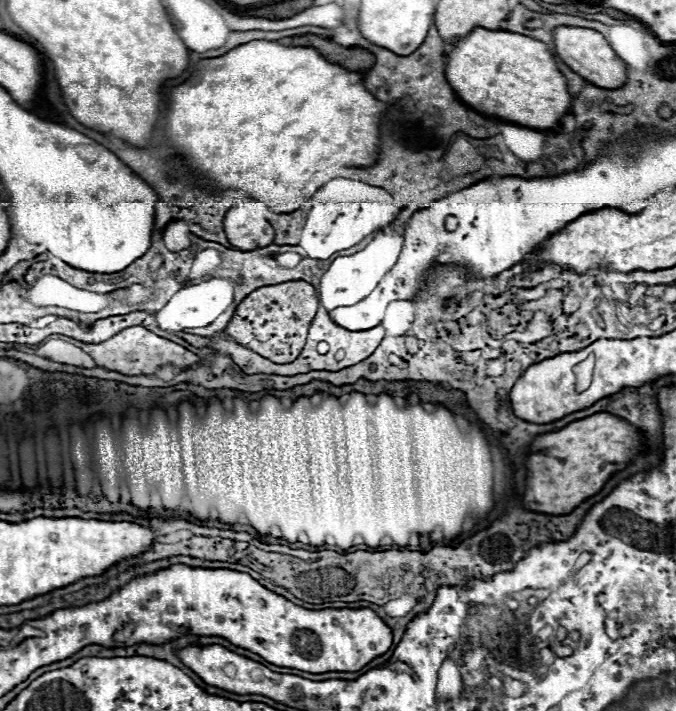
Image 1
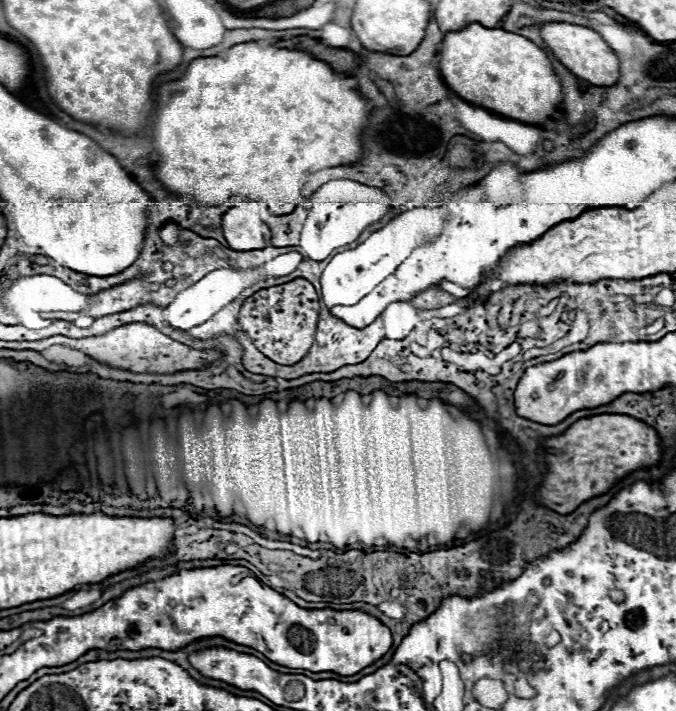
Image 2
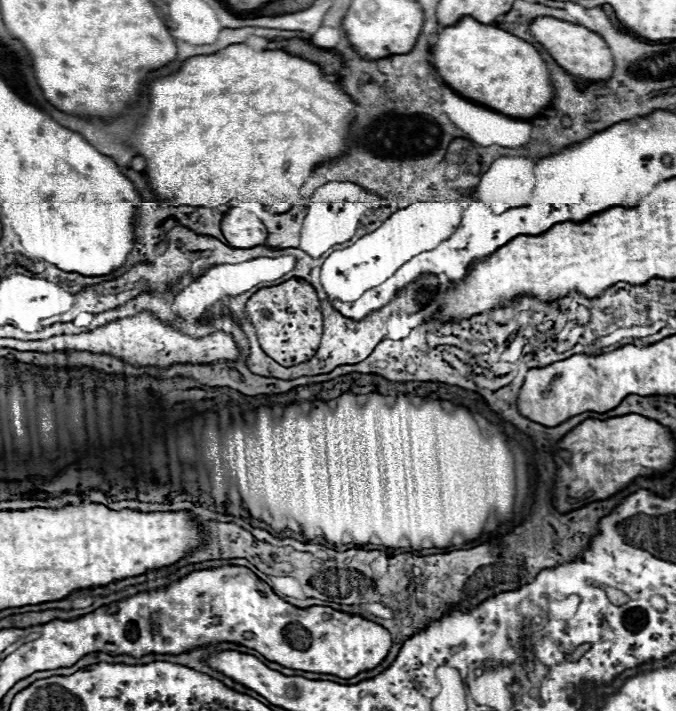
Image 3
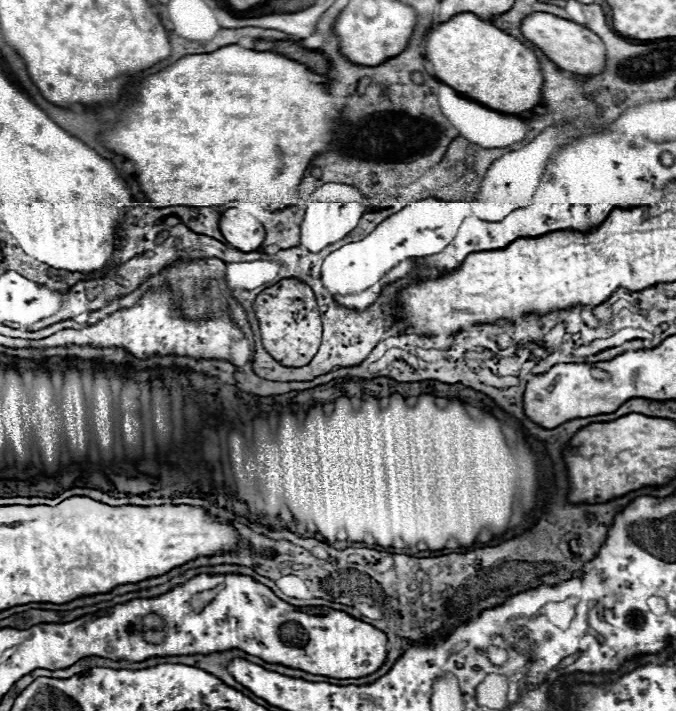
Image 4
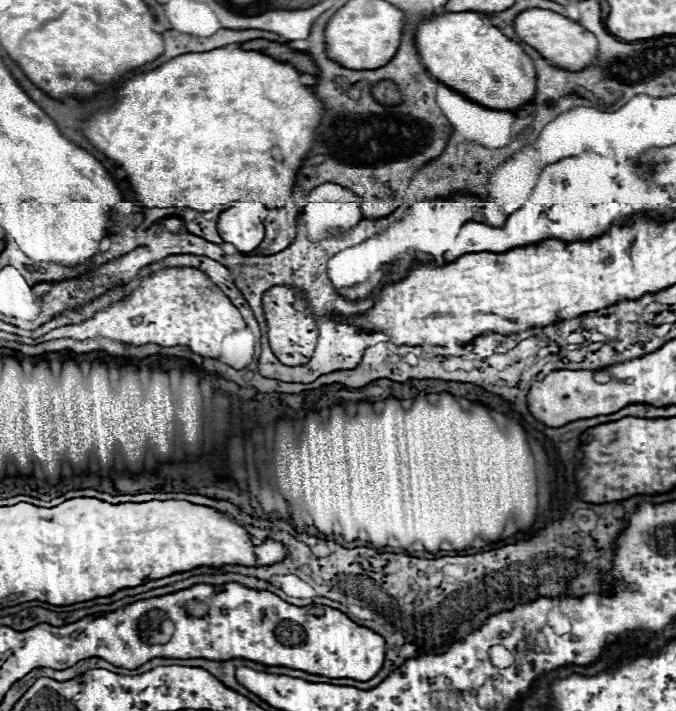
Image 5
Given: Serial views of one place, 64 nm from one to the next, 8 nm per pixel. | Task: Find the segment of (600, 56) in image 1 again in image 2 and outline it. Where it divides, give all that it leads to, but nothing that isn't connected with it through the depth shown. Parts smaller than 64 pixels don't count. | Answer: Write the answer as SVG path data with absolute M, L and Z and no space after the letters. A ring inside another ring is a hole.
M550 22L542 26L542 38L552 50L552 54L578 78L588 80L594 86L614 86L620 78L620 62L612 48L602 40L602 36L590 28L564 24L564 22Z

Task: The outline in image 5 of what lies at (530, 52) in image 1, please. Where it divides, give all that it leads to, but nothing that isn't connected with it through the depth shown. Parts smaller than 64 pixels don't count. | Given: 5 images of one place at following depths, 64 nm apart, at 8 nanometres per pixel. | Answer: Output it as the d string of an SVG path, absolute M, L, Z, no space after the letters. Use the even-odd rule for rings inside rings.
M448 12L428 16L418 26L416 46L434 78L480 106L516 112L530 104L536 94L536 68L532 58L482 14Z

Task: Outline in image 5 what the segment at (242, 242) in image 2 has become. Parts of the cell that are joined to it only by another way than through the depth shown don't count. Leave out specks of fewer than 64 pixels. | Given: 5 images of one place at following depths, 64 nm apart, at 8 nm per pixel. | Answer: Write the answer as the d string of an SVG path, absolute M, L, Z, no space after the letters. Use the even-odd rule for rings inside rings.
M248 202L234 204L220 214L218 232L222 240L232 244L238 252L252 252L264 240L264 224L258 216L244 210L244 204Z

